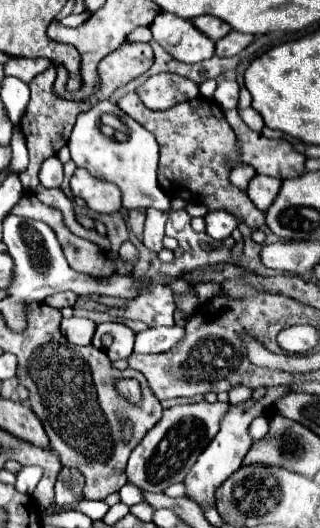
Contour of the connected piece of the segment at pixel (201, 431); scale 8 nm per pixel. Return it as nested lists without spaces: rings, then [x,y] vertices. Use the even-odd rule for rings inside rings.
[[[198,402],[166,408],[160,422],[154,424],[154,428],[132,450],[126,466],[128,482],[148,492],[162,492],[166,486],[182,482],[200,452],[204,452],[204,448],[214,440],[216,432],[220,430],[220,420],[224,418],[224,412],[228,412],[228,408],[230,402]]]

